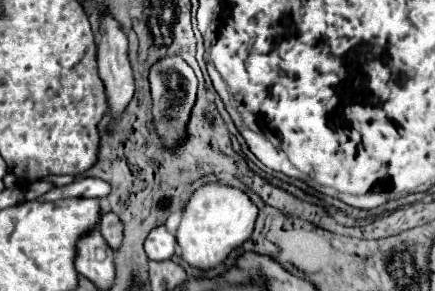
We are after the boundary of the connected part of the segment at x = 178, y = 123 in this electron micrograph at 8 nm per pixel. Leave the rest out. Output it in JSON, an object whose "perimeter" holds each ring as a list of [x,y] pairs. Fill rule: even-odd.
{"perimeter":[[[174,55],[174,57],[160,59],[158,63],[154,63],[148,79],[150,79],[150,93],[152,93],[152,125],[154,125],[154,133],[158,135],[160,141],[164,141],[166,149],[174,151],[176,145],[184,143],[184,139],[188,137],[186,125],[188,125],[188,119],[190,119],[190,115],[192,115],[192,107],[194,107],[194,103],[196,103],[198,77],[196,76],[196,73],[194,73],[194,69],[192,69],[184,59],[180,59],[178,55]],[[172,71],[176,71],[176,73],[184,79],[184,83],[182,83],[182,89],[184,89],[184,101],[182,101],[180,105],[176,105],[174,109],[168,107],[168,91],[166,91],[166,87],[164,87],[164,79],[166,79],[166,75],[172,73]]]}

